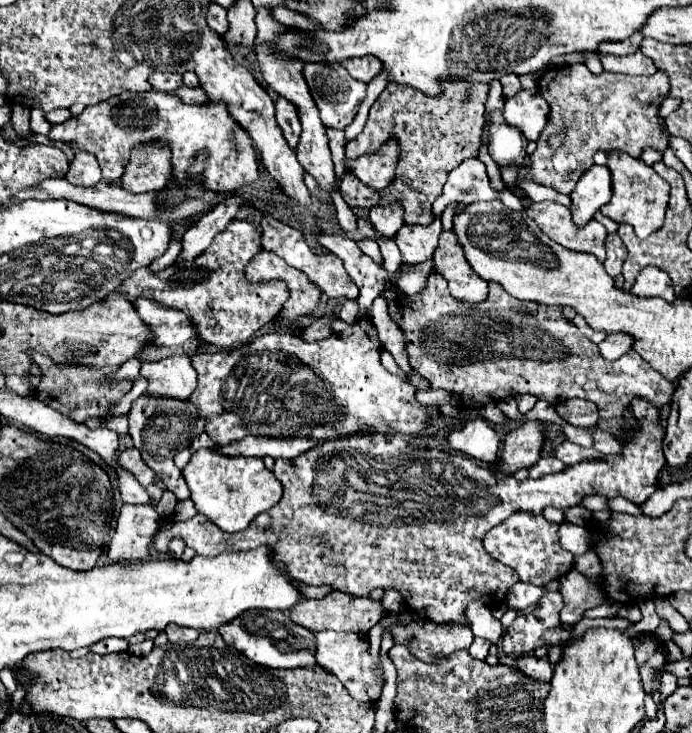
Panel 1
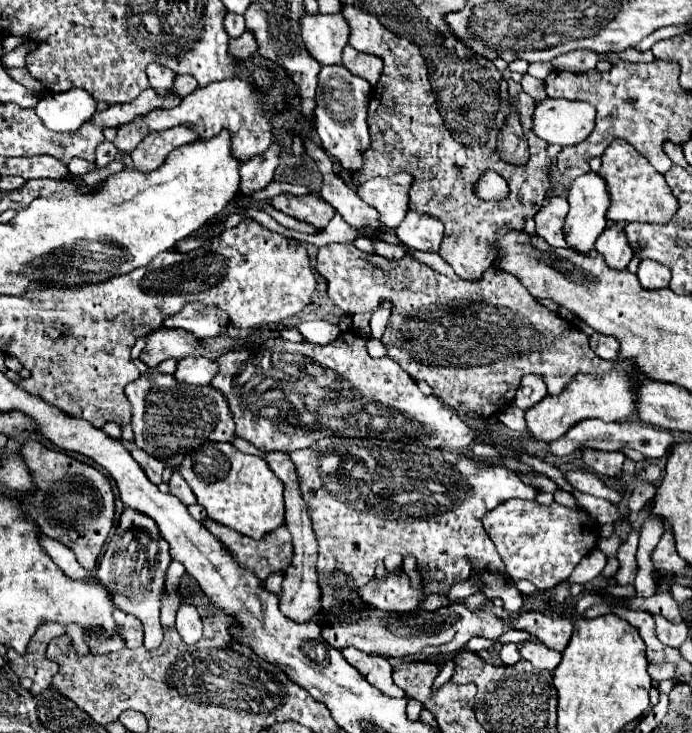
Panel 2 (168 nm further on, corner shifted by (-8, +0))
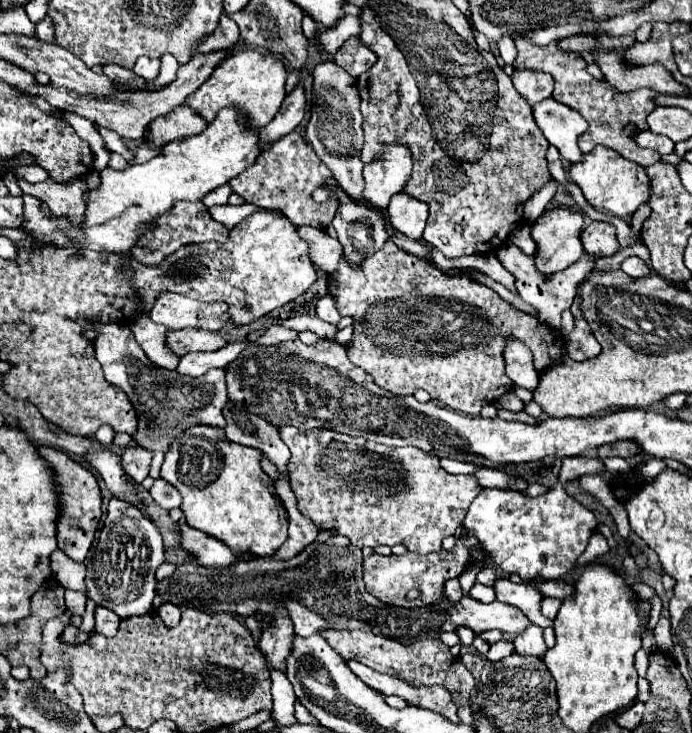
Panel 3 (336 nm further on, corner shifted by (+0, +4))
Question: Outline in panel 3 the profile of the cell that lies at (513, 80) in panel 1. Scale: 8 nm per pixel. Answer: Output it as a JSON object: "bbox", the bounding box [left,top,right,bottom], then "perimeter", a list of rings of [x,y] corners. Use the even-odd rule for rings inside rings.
{"bbox":[498,35,516,65],"perimeter":[[[504,35],[504,39],[498,41],[498,51],[500,51],[500,57],[504,59],[504,63],[508,63],[508,65],[514,63],[514,59],[516,59],[516,47],[514,47],[512,37]]]}

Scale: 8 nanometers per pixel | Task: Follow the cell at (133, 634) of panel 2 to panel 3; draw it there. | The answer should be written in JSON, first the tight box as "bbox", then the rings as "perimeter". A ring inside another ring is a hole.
{"bbox":[96,607,120,637],"perimeter":[[[96,607],[96,633],[110,637],[112,633],[116,633],[120,625],[120,617],[104,607]]]}

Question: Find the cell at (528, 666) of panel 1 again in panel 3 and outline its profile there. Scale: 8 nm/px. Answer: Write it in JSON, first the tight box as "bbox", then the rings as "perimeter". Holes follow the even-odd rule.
{"bbox":[514,623,546,657],"perimeter":[[[530,623],[520,635],[514,637],[516,653],[520,655],[536,655],[542,657],[546,653],[546,643],[542,639],[542,627]]]}

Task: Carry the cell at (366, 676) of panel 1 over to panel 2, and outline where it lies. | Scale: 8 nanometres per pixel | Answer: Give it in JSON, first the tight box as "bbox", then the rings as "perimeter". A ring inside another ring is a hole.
{"bbox":[342,647,404,697],"perimeter":[[[344,647],[342,655],[352,667],[356,667],[360,671],[360,675],[370,685],[380,689],[384,695],[388,695],[388,697],[402,697],[404,695],[404,691],[392,679],[394,667],[390,665],[390,661],[386,657],[370,655],[370,653],[364,653],[356,647]]]}

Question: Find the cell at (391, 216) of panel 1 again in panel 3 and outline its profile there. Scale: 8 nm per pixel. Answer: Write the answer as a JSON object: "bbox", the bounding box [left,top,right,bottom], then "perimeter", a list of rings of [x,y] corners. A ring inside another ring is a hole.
{"bbox":[364,145,412,209],"perimeter":[[[404,145],[384,147],[382,155],[364,165],[364,197],[378,209],[386,209],[390,199],[404,189],[412,175],[412,153]]]}

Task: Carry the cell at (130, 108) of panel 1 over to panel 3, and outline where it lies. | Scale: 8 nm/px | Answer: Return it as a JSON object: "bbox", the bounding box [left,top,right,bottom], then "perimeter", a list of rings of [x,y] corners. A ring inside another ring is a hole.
{"bbox":[186,49,286,127],"perimeter":[[[242,49],[238,53],[230,53],[224,61],[220,61],[218,67],[212,71],[210,79],[204,81],[200,89],[186,99],[186,105],[202,115],[208,123],[214,121],[220,109],[234,105],[240,109],[240,113],[248,117],[254,127],[264,127],[274,119],[286,97],[286,77],[286,67],[276,55]]]}

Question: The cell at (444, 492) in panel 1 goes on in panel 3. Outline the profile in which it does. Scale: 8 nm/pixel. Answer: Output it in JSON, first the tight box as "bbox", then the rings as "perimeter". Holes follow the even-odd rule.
{"bbox":[278,427,482,553],"perimeter":[[[278,427],[278,433],[280,433],[280,439],[288,445],[290,449],[290,459],[288,459],[288,479],[290,479],[290,487],[298,499],[298,511],[312,519],[320,529],[332,529],[334,535],[348,535],[352,545],[356,547],[378,547],[378,545],[396,545],[396,543],[406,543],[408,551],[412,553],[432,553],[432,551],[440,551],[442,549],[442,539],[444,537],[450,537],[454,535],[456,527],[462,525],[464,521],[464,515],[468,511],[468,505],[474,501],[474,497],[482,491],[482,487],[476,483],[476,479],[472,475],[450,475],[446,473],[440,465],[438,465],[438,457],[430,455],[430,453],[424,453],[424,451],[418,451],[416,447],[388,447],[388,445],[380,445],[380,443],[374,443],[374,441],[366,441],[362,437],[350,437],[350,435],[344,435],[344,433],[336,433],[336,431],[330,431],[330,429],[312,429],[312,431],[306,431],[306,433],[300,433],[300,431],[294,431],[294,427]]]}

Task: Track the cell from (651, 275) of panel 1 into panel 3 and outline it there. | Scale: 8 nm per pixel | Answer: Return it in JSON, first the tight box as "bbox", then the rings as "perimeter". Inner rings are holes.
{"bbox":[620,255,650,279],"perimeter":[[[634,255],[628,257],[628,259],[624,259],[622,265],[620,265],[620,269],[622,269],[626,275],[634,277],[634,279],[644,277],[644,275],[650,275],[650,269],[646,267],[646,263],[644,263],[640,257],[634,257]]]}

